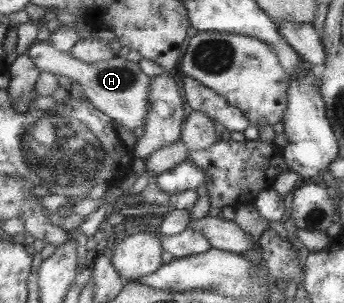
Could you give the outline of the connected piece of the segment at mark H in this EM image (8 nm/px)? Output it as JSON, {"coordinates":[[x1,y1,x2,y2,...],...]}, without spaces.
{"coordinates":[[37,40,34,46,29,50,29,57,36,63,41,72,52,72,56,76,67,76,72,80,77,81,83,88,88,100,98,109,103,111,104,114,109,115,114,121,118,121,120,126,125,126,126,130,130,130,134,134,136,128,148,124,147,114,149,113,149,98,151,94,151,80,152,77,142,72,142,68,138,62,132,62,121,57,114,57,107,61,100,61,95,63,84,62,77,59,71,51,62,51,54,48,48,41]]}

